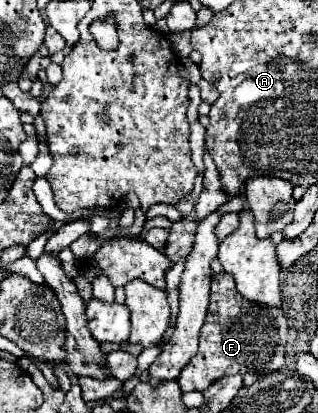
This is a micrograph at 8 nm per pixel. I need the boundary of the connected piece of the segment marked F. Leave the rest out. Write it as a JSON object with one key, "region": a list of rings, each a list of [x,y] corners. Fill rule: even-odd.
{"region":[[[221,272],[221,274],[213,274],[211,276],[211,302],[209,302],[209,312],[207,312],[207,318],[205,318],[205,324],[201,328],[201,344],[199,344],[199,352],[189,360],[189,364],[181,370],[181,376],[177,378],[179,386],[183,392],[191,392],[191,390],[207,390],[215,380],[219,380],[221,376],[227,376],[227,374],[269,374],[277,368],[269,368],[269,358],[275,356],[275,348],[277,346],[283,346],[283,352],[285,352],[285,344],[287,344],[287,318],[283,314],[283,310],[277,306],[277,308],[265,308],[261,304],[253,304],[249,306],[249,300],[245,300],[237,290],[235,290],[235,284],[233,284],[233,276],[229,276],[227,272]],[[253,336],[261,338],[263,342],[253,342]]]}

